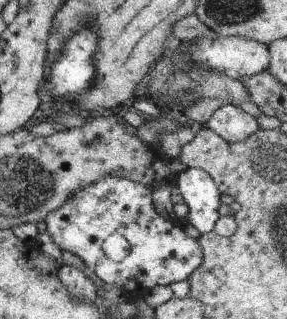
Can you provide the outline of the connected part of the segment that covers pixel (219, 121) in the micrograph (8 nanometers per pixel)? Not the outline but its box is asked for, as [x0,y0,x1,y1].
[205,104,259,143]

